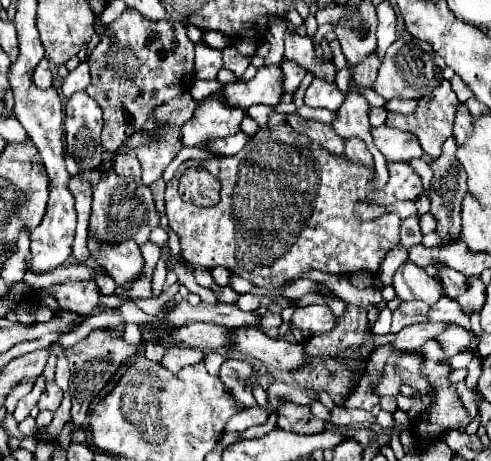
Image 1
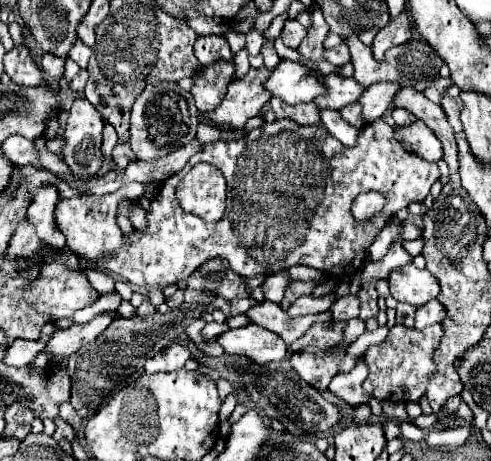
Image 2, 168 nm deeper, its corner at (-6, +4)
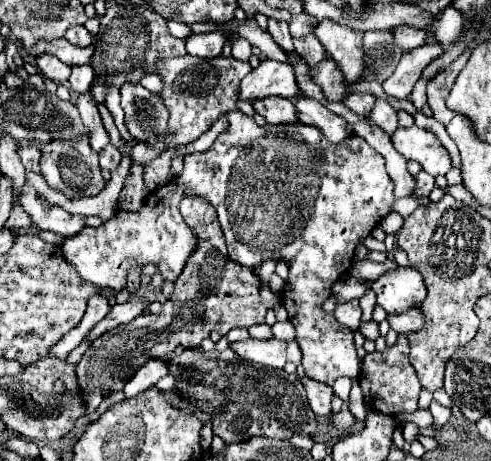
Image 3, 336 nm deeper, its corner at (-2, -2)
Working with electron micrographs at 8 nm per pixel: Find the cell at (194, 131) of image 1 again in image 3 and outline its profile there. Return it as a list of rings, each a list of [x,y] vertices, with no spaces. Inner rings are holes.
[[[265,60],[251,70],[239,84],[239,100],[253,102],[267,96],[293,98],[297,94],[293,66],[277,60]]]

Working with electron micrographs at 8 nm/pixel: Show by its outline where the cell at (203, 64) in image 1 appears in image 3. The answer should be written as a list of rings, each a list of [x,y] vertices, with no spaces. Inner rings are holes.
[[[223,32],[191,34],[187,38],[187,54],[199,56],[199,58],[215,58],[215,56],[221,56],[225,42],[227,40],[225,40]]]

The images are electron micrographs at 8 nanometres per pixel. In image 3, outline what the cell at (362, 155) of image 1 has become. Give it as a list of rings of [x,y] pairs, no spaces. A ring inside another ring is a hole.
[[[295,96],[295,98],[291,98],[291,102],[295,104],[295,108],[299,112],[301,124],[309,124],[309,126],[319,128],[323,132],[323,136],[327,136],[327,140],[331,140],[331,144],[339,144],[349,136],[347,122],[341,116],[327,110],[315,98]]]

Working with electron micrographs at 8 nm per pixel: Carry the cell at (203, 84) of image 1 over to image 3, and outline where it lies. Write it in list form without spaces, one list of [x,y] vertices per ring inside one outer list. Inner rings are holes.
[[[239,38],[231,48],[233,48],[233,58],[247,60],[251,56],[251,44],[245,38]]]

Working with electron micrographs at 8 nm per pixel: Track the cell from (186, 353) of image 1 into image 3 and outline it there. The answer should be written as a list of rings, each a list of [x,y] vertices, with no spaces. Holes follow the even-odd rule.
[[[149,360],[145,366],[141,366],[137,370],[137,374],[125,384],[123,392],[125,392],[125,398],[133,398],[137,396],[139,392],[143,392],[145,388],[157,384],[163,376],[169,374],[169,362],[165,360]]]

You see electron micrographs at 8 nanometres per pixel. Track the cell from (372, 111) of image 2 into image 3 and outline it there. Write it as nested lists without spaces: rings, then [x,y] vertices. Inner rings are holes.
[[[425,44],[425,46],[419,46],[415,50],[411,50],[409,54],[405,54],[393,76],[389,76],[385,82],[383,82],[383,92],[391,98],[409,98],[415,82],[419,80],[421,76],[421,70],[433,60],[437,58],[439,54],[443,54],[443,46],[441,44]]]

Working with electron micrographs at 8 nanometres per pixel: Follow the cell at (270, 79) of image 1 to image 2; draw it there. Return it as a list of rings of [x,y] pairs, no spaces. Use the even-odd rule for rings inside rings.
[[[281,60],[267,80],[267,90],[295,106],[301,102],[313,102],[317,96],[325,94],[325,78],[319,72],[291,60]]]

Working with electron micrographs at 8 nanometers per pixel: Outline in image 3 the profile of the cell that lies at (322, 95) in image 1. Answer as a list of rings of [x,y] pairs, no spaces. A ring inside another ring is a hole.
[[[347,94],[347,98],[343,98],[343,104],[359,116],[367,116],[375,104],[375,98],[371,94]]]

